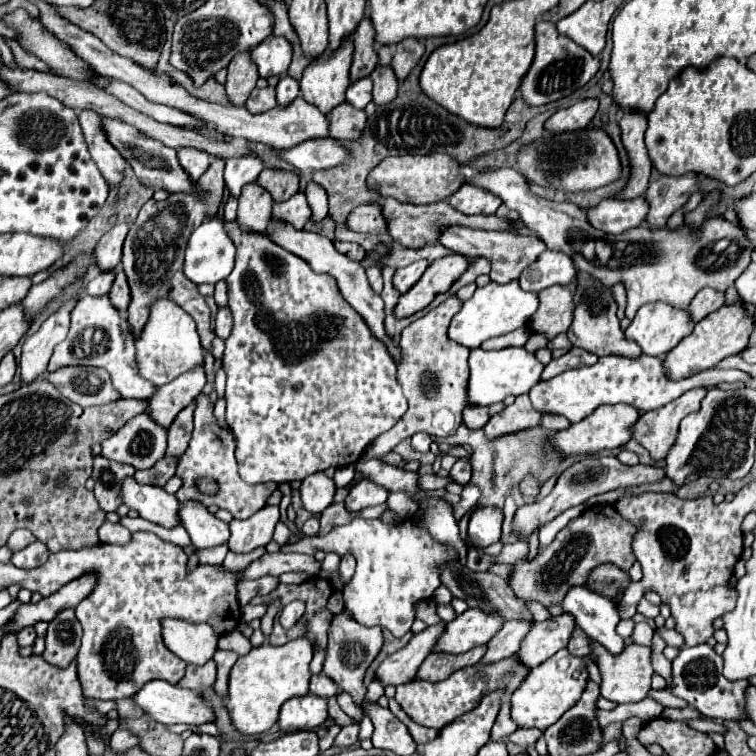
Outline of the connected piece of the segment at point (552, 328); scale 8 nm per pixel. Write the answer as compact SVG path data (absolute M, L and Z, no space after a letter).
M551 285L537 293L539 309L527 321L527 329L545 335L549 341L565 333L573 319L573 293L575 285Z

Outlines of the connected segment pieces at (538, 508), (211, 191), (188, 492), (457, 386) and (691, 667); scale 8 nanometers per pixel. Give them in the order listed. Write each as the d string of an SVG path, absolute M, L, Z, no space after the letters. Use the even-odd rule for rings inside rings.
M585 457L577 463L573 463L571 467L567 467L559 479L557 485L553 487L553 491L545 497L539 499L533 505L523 505L517 509L517 513L513 515L513 533L519 535L521 539L529 539L535 531L539 531L545 523L553 521L557 515L561 515L565 509L585 503L587 499L591 499L593 495L601 495L619 487L633 487L633 485L643 485L643 483L653 483L665 477L665 471L661 467L655 465L623 465L617 461L617 457Z
M223 159L211 161L211 167L197 181L197 185L201 185L197 187L197 193L203 193L203 195L173 193L165 201L149 199L141 207L135 223L129 227L129 233L123 245L121 265L127 275L127 283L131 287L131 303L127 307L127 321L129 321L133 339L137 339L137 333L145 327L145 321L149 319L149 305L153 305L157 297L165 297L177 303L183 311L187 311L195 319L201 345L203 349L211 351L211 343L215 339L215 333L209 327L211 311L209 307L205 307L205 297L197 291L197 285L193 285L183 275L183 253L189 241L189 233L193 233L193 229L197 229L197 225L201 225L207 217L213 217L219 213L221 199L225 193L223 167L225 167Z
M199 395L195 399L195 429L193 429L193 437L189 441L187 451L183 453L183 457L179 459L177 471L175 475L181 477L183 485L181 489L175 493L177 499L183 501L201 501L205 507L209 505L217 505L219 509L227 509L235 519L247 519L253 513L257 513L259 509L263 509L267 505L267 497L277 489L277 483L259 483L259 485L249 485L245 483L239 473L237 473L237 461L235 461L235 441L233 435L223 429L215 415L213 415L213 401L209 395ZM197 477L209 477L215 479L221 485L221 497L205 497L197 491L195 487L195 479Z
M451 295L447 301L443 301L439 307L431 309L421 319L413 321L409 327L401 333L401 363L397 365L397 381L403 387L403 393L409 401L409 409L405 415L395 423L393 429L383 433L373 441L373 445L367 449L367 453L361 457L377 459L393 451L393 447L405 439L413 437L419 431L425 431L433 437L447 437L457 431L461 425L461 411L467 403L467 379L469 379L469 349L463 345L457 345L447 337L447 327L451 317L461 309L461 301Z
M707 643L695 645L691 649L681 649L679 655L673 659L673 687L665 687L665 691L685 699L691 707L695 707L699 713L707 717L723 721L743 721L747 719L745 691L751 683L749 681L731 683L723 677L721 671L723 671L721 655L717 655Z

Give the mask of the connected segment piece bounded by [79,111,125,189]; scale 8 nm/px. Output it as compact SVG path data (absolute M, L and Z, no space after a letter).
M81 111L79 115L81 129L85 133L85 141L89 145L91 157L101 169L101 175L105 177L107 185L113 189L121 185L123 171L125 171L125 159L117 153L117 149L107 141L105 131L101 127L101 115L93 111Z

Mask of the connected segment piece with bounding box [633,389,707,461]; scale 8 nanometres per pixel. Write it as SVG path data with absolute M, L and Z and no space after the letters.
M693 389L689 393L683 393L677 401L671 401L669 405L663 405L661 409L643 413L639 417L633 427L633 439L649 451L653 461L661 461L667 457L669 449L675 443L681 419L699 409L705 393L705 389Z

